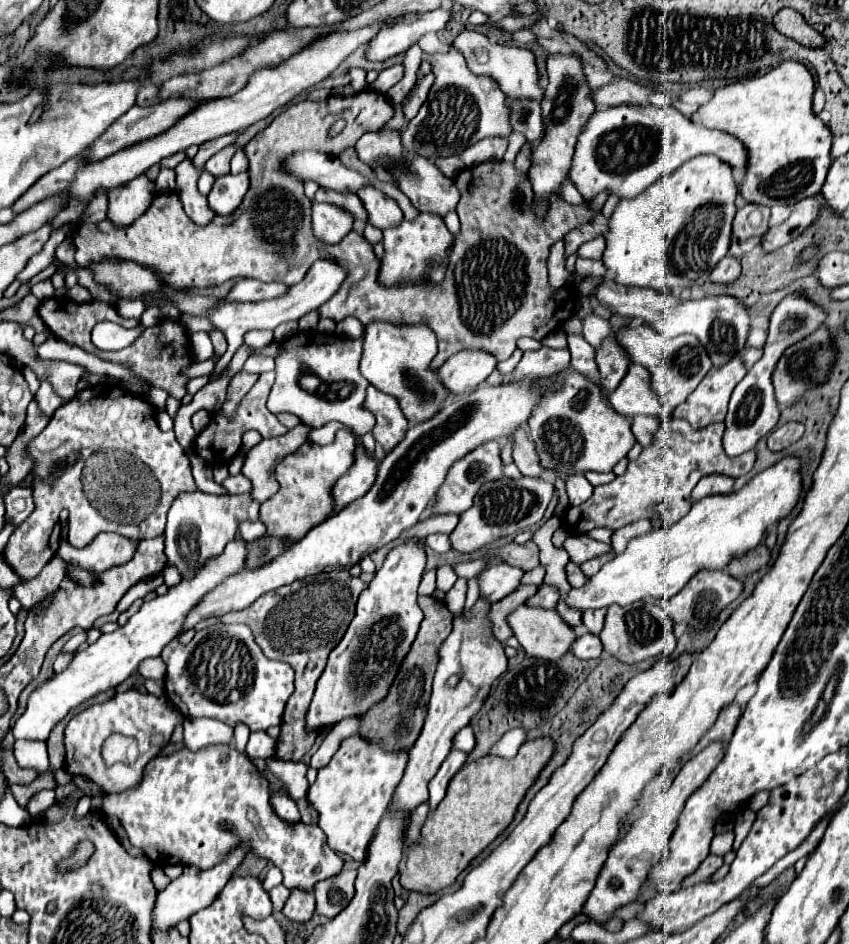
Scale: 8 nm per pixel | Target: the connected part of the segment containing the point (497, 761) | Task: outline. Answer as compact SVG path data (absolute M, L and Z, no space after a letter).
M538 737L524 741L514 759L486 755L462 765L462 769L450 779L446 797L428 813L418 841L406 847L406 861L398 869L400 885L420 893L436 893L450 887L468 863L510 825L518 803L536 781L542 767L550 761L552 753L552 739Z

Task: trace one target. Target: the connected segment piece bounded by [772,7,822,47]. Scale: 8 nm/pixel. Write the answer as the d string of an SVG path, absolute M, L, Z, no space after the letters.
M780 9L772 23L778 33L782 33L788 39L794 39L800 45L822 47L822 35L810 29L810 25L806 25L806 21L802 21L802 15L794 13L794 9Z

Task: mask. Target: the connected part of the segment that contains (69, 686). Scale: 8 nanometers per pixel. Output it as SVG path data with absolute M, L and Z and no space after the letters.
M234 539L232 545L226 545L222 557L214 557L206 569L200 569L198 575L194 575L194 581L180 581L180 585L168 589L166 595L156 597L154 601L148 601L140 607L136 615L130 617L130 621L124 627L118 627L110 635L102 635L94 645L90 645L86 651L80 651L74 655L74 659L68 663L68 667L62 673L54 673L50 679L42 681L28 697L26 711L16 719L12 725L14 739L30 739L30 741L46 741L50 731L66 717L66 713L84 701L92 699L94 695L114 689L120 685L128 675L132 675L138 665L148 657L160 657L162 649L178 637L182 629L182 621L186 613L206 595L218 581L238 573L244 569L244 553L246 553L246 541Z

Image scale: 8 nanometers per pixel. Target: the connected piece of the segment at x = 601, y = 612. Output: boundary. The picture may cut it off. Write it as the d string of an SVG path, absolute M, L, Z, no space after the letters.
M588 609L586 613L582 613L582 623L590 633L598 635L604 625L604 615L606 615L606 609Z

